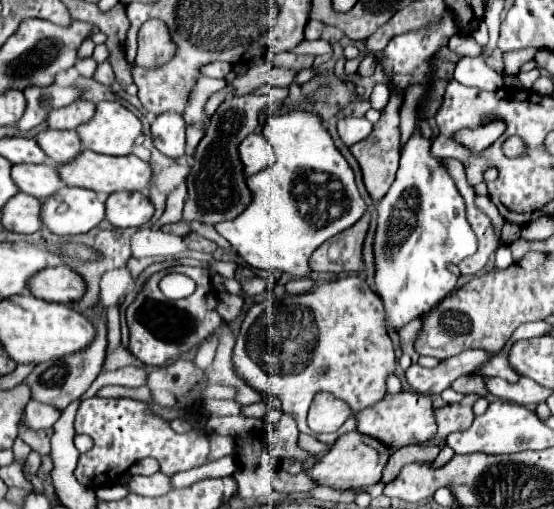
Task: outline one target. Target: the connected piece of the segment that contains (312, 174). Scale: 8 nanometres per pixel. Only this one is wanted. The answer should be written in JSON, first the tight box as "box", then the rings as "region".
{"box":[216,110,366,278],"region":[[[294,110],[282,116],[270,116],[264,126],[264,136],[276,150],[276,162],[270,168],[264,168],[248,178],[248,186],[252,186],[252,192],[256,194],[252,206],[248,206],[248,210],[244,210],[240,218],[216,224],[216,230],[234,246],[234,250],[250,267],[280,270],[292,274],[294,278],[306,278],[312,272],[308,262],[312,252],[334,234],[340,234],[354,226],[366,212],[366,202],[356,188],[350,164],[338,152],[332,136],[324,130],[320,116],[302,110]]]}

